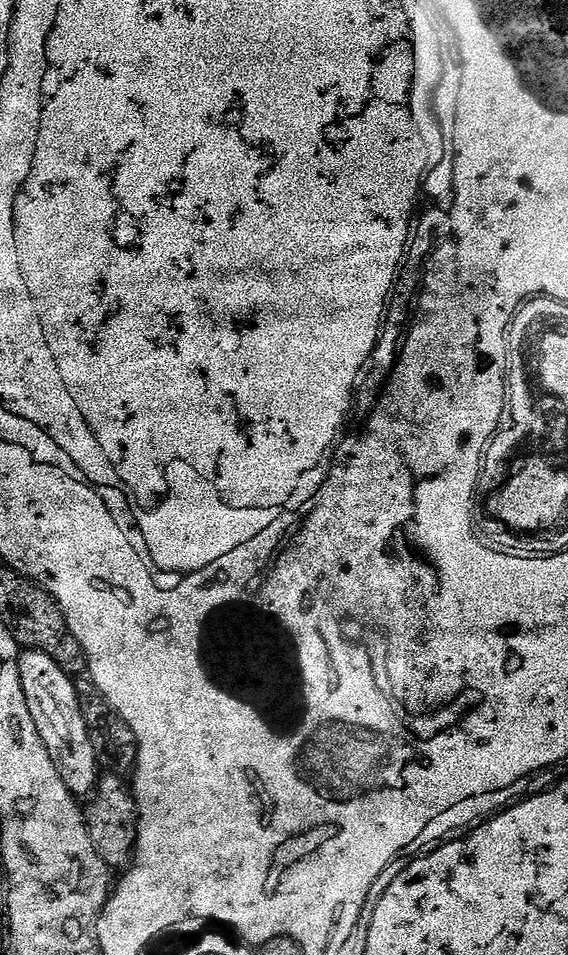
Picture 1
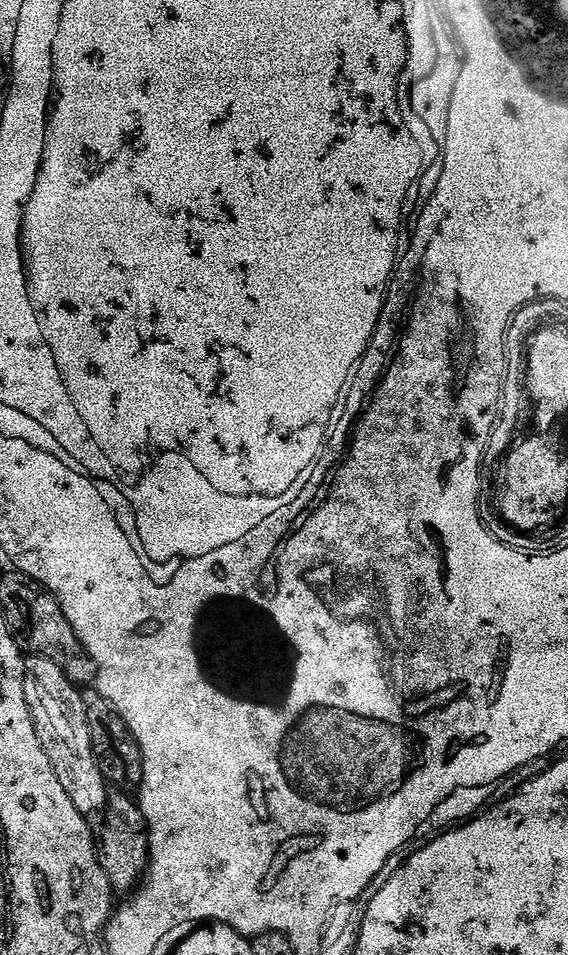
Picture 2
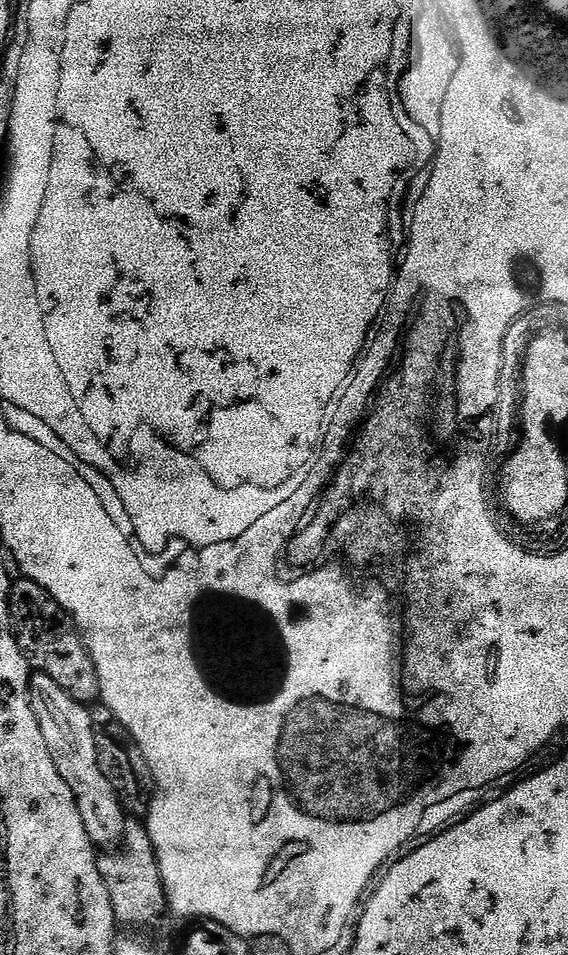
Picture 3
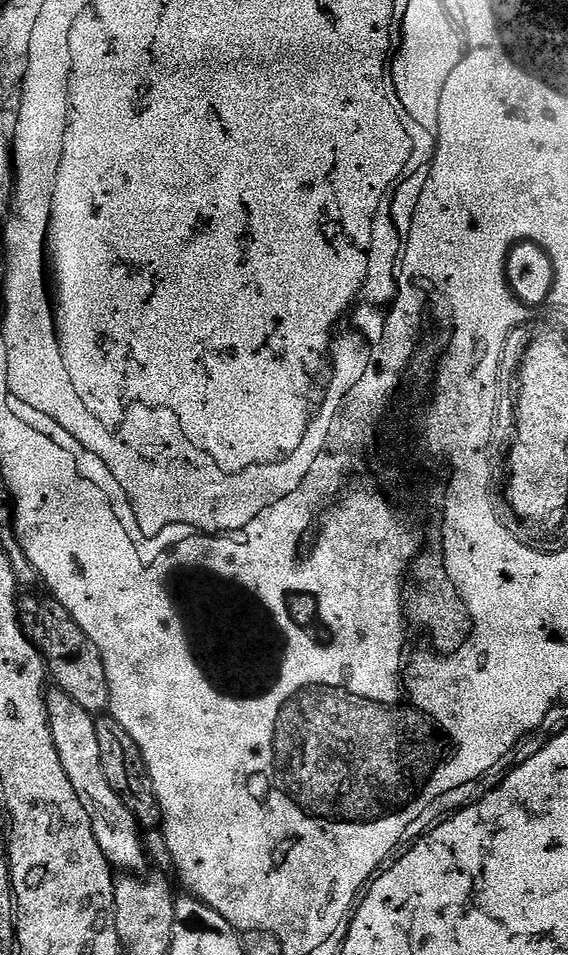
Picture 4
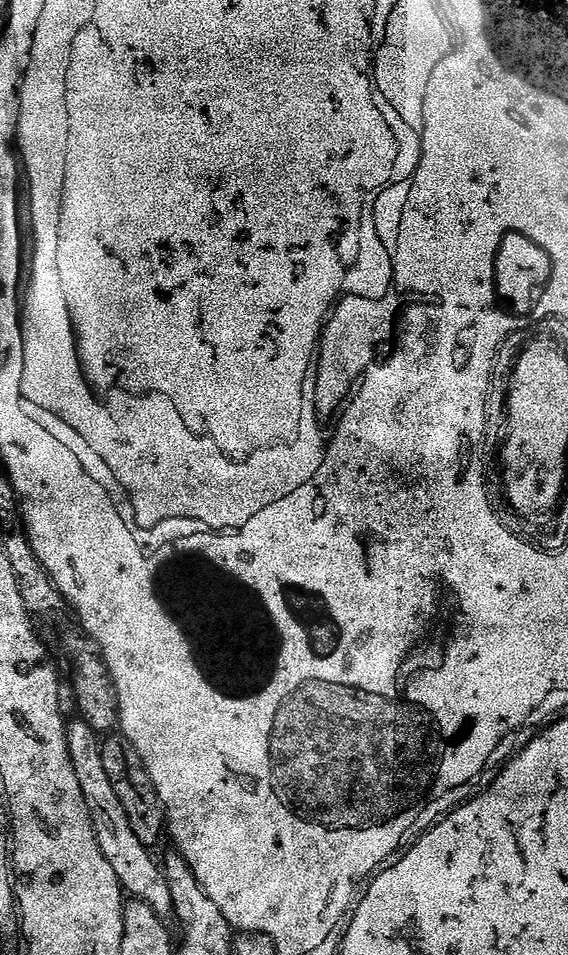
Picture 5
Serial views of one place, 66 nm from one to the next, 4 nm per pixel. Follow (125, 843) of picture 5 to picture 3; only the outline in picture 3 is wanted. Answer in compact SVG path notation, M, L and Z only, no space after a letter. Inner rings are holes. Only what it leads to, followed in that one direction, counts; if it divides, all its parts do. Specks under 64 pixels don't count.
M42 670L33 675L30 687L34 714L38 718L38 726L42 726L42 738L46 738L46 746L50 750L50 758L54 758L54 766L58 766L58 774L62 774L78 802L78 810L86 822L86 834L90 834L92 843L97 846L119 845L130 820L124 817L123 800L114 786L110 786L106 774L102 774L102 766L98 766L98 746L94 742L91 711L66 694L66 690L62 690L62 686Z

